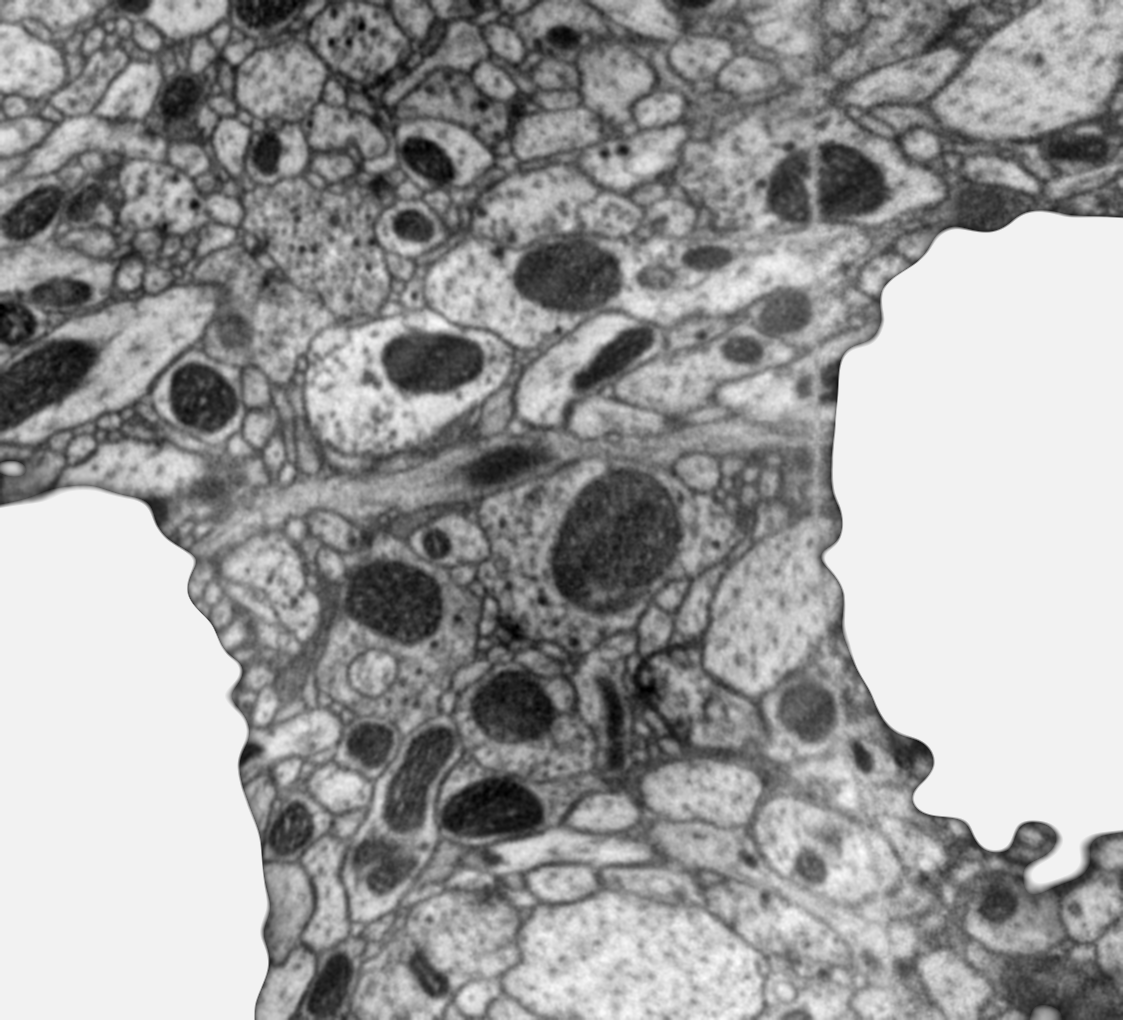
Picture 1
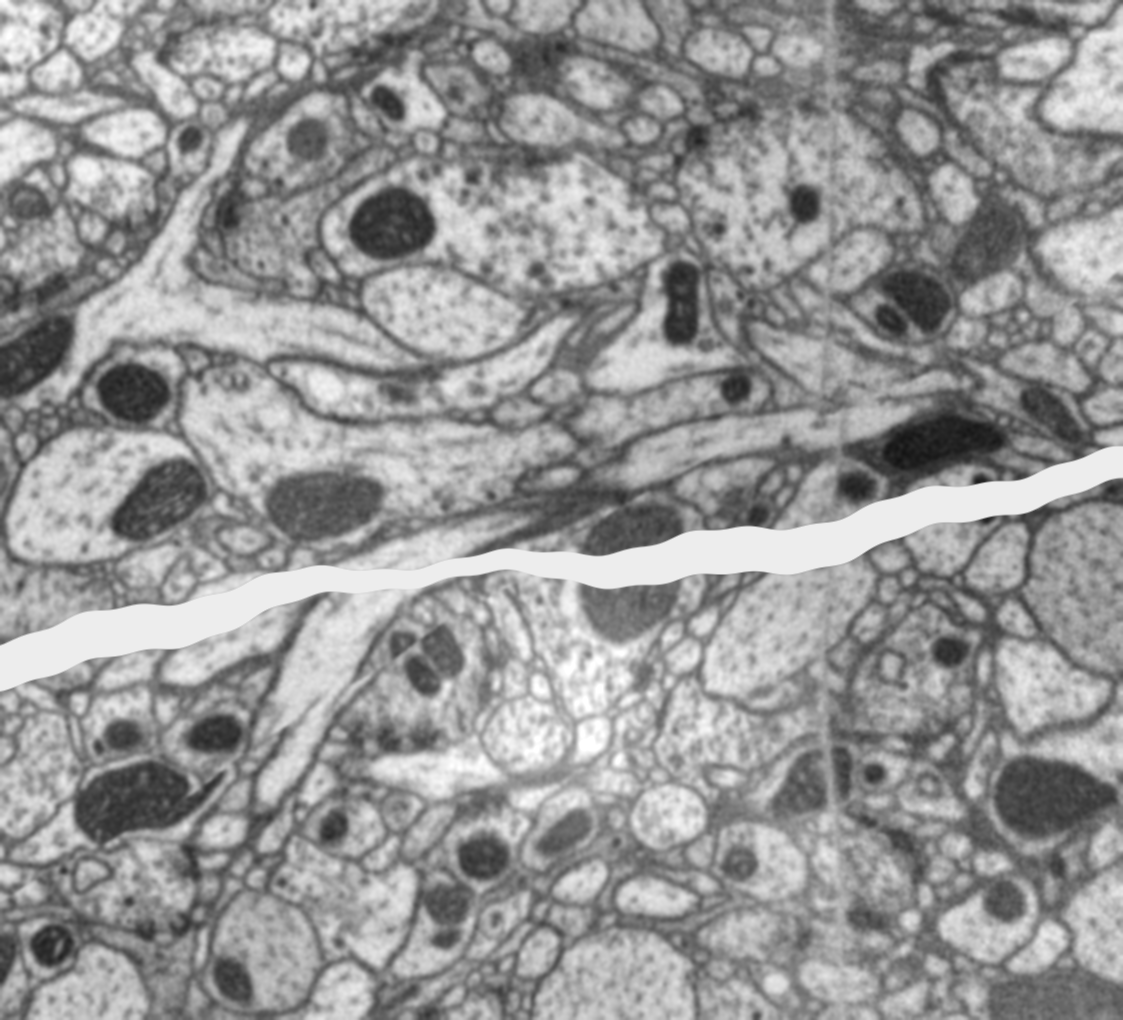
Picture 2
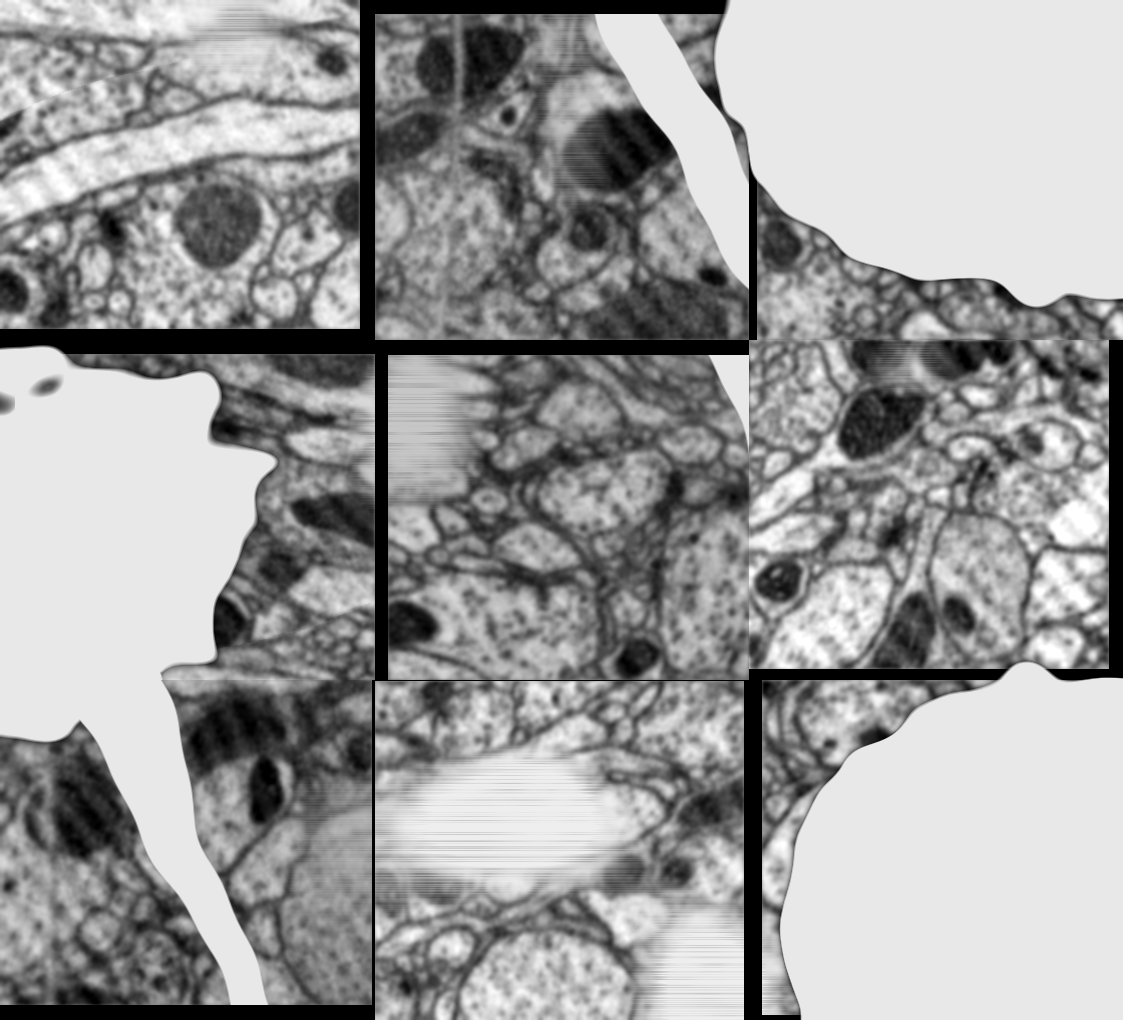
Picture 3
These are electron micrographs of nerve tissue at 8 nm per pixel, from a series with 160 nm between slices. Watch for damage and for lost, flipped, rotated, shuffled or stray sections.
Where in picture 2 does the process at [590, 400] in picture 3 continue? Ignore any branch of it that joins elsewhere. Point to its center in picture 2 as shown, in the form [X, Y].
[618, 20]

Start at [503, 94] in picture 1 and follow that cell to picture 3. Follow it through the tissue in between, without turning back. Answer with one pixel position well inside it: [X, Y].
[489, 502]

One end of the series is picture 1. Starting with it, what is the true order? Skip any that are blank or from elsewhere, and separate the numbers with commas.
1, 2, 3

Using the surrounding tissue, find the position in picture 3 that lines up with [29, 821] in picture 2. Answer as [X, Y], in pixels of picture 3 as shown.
[800, 441]

